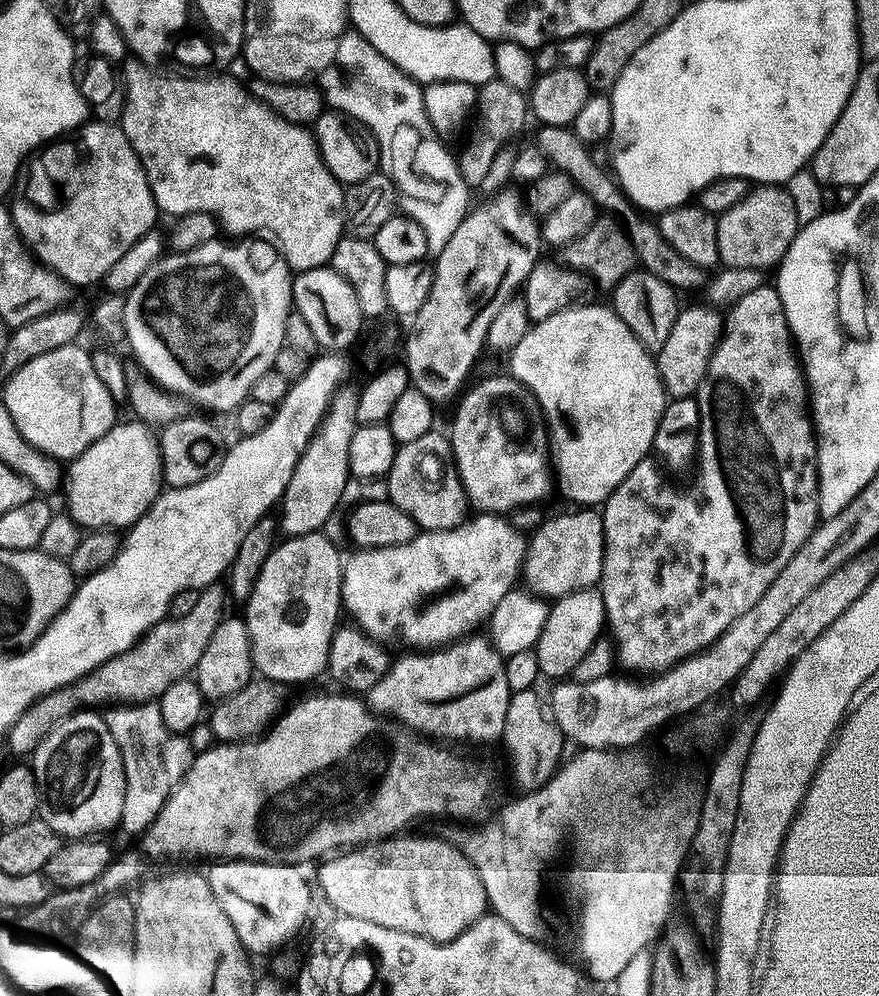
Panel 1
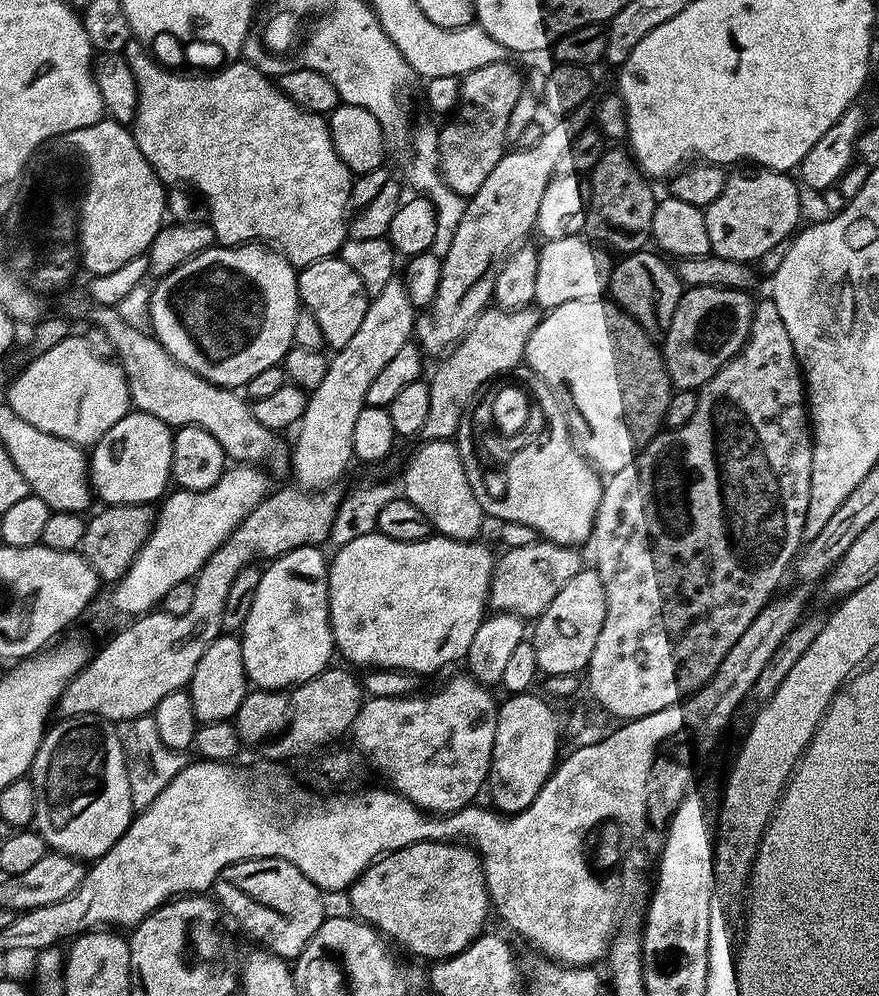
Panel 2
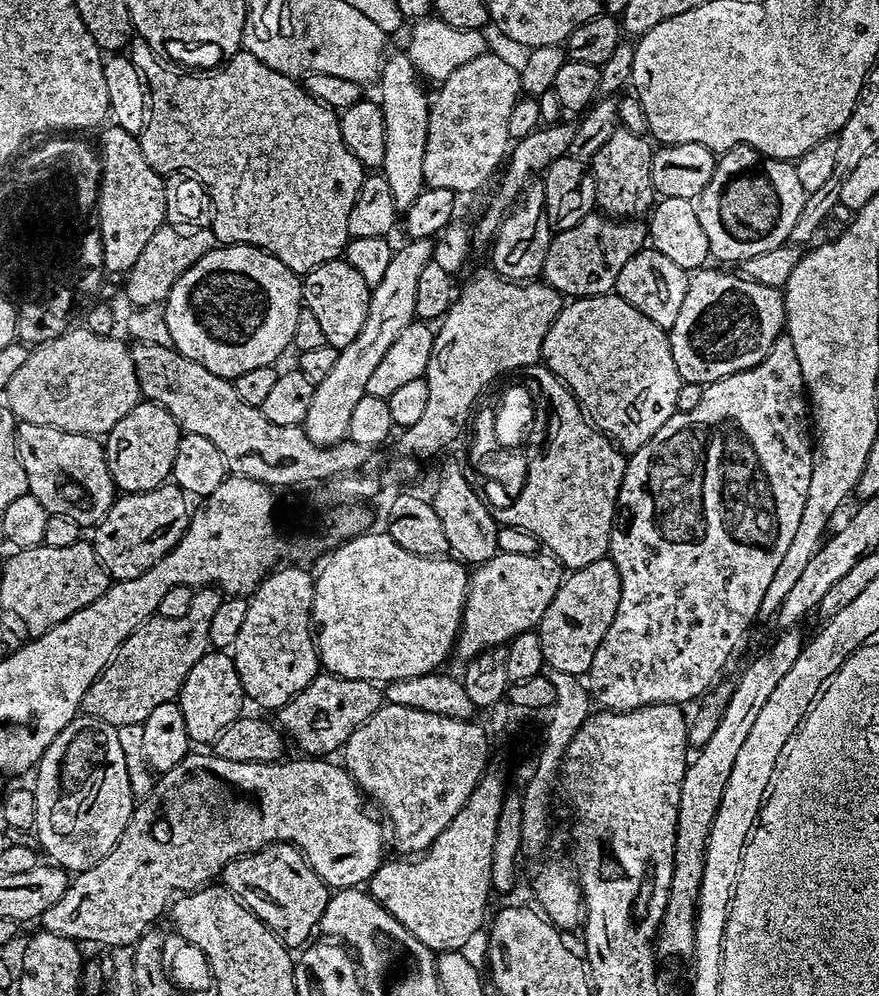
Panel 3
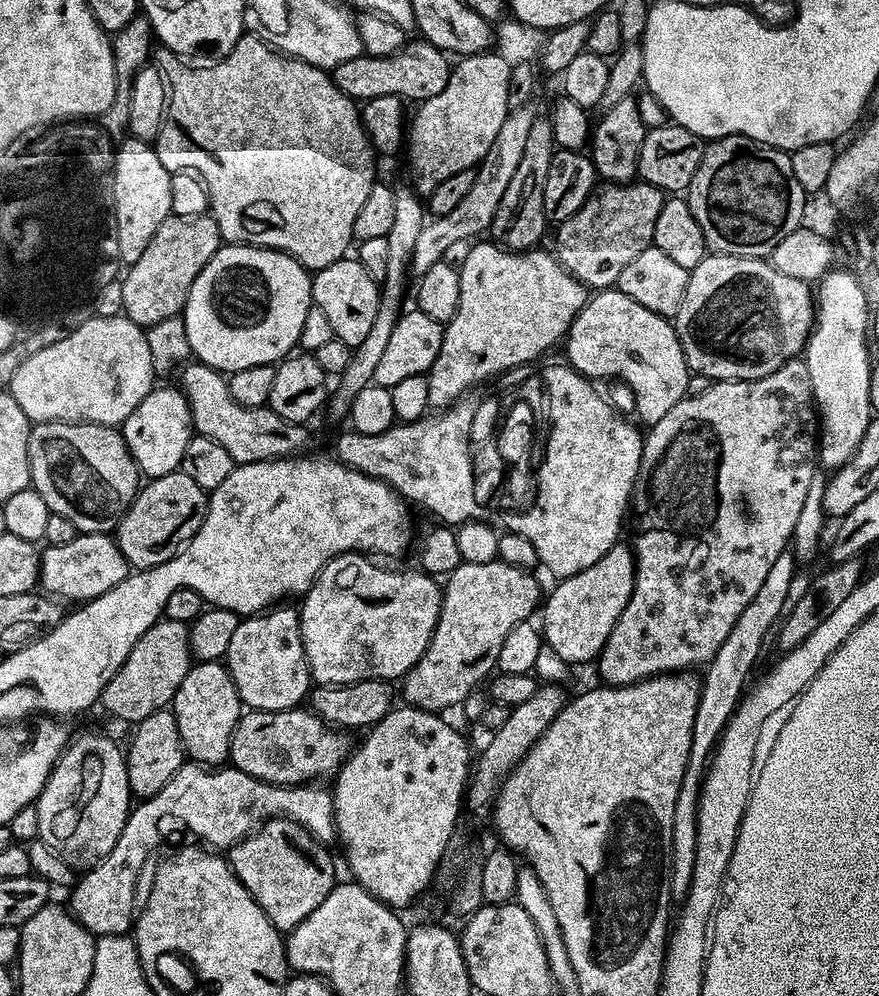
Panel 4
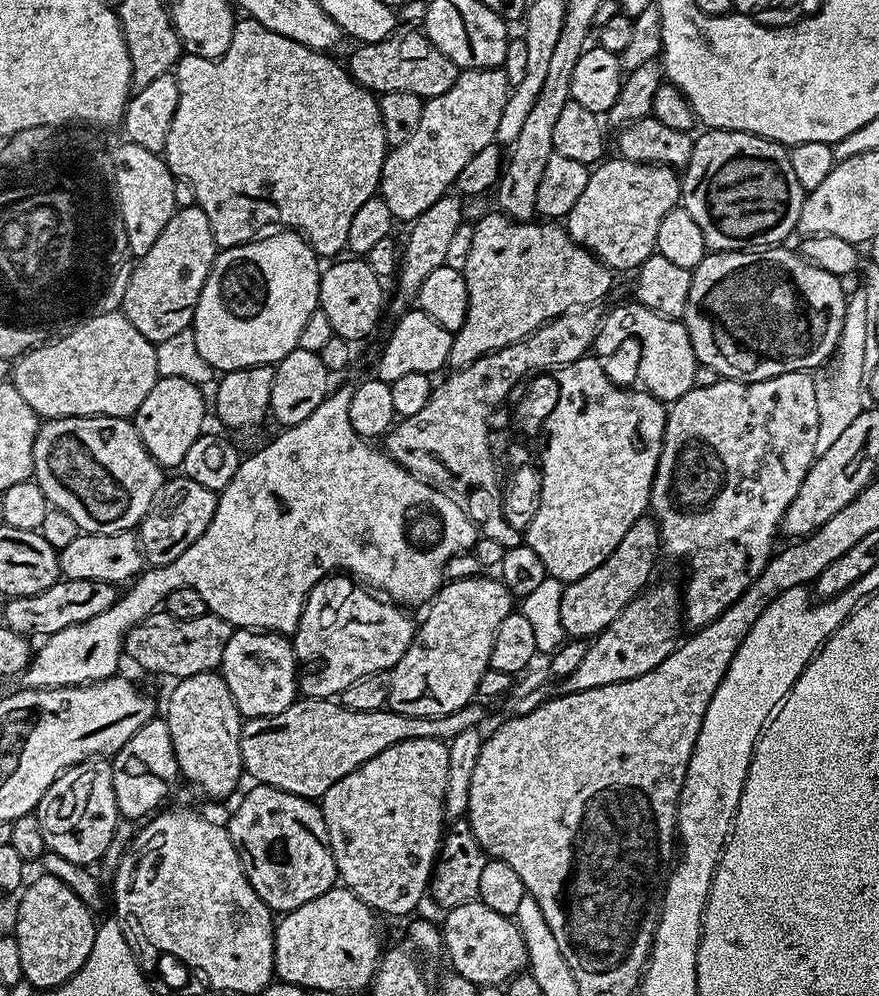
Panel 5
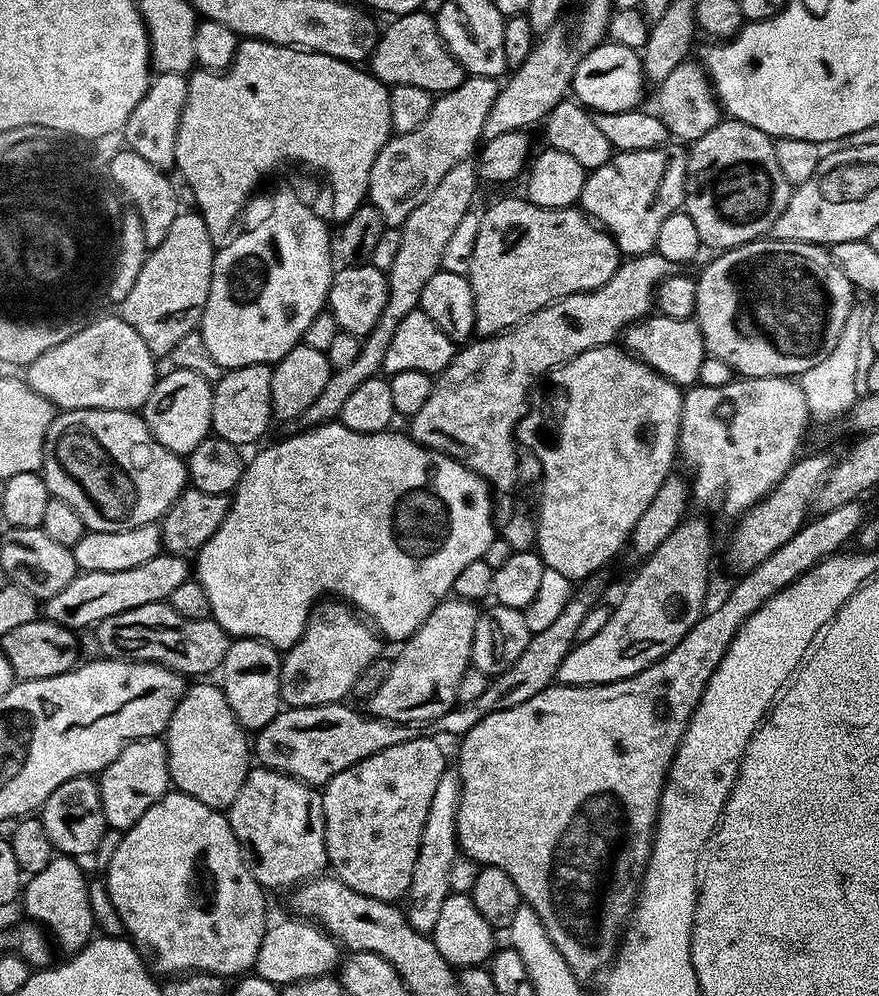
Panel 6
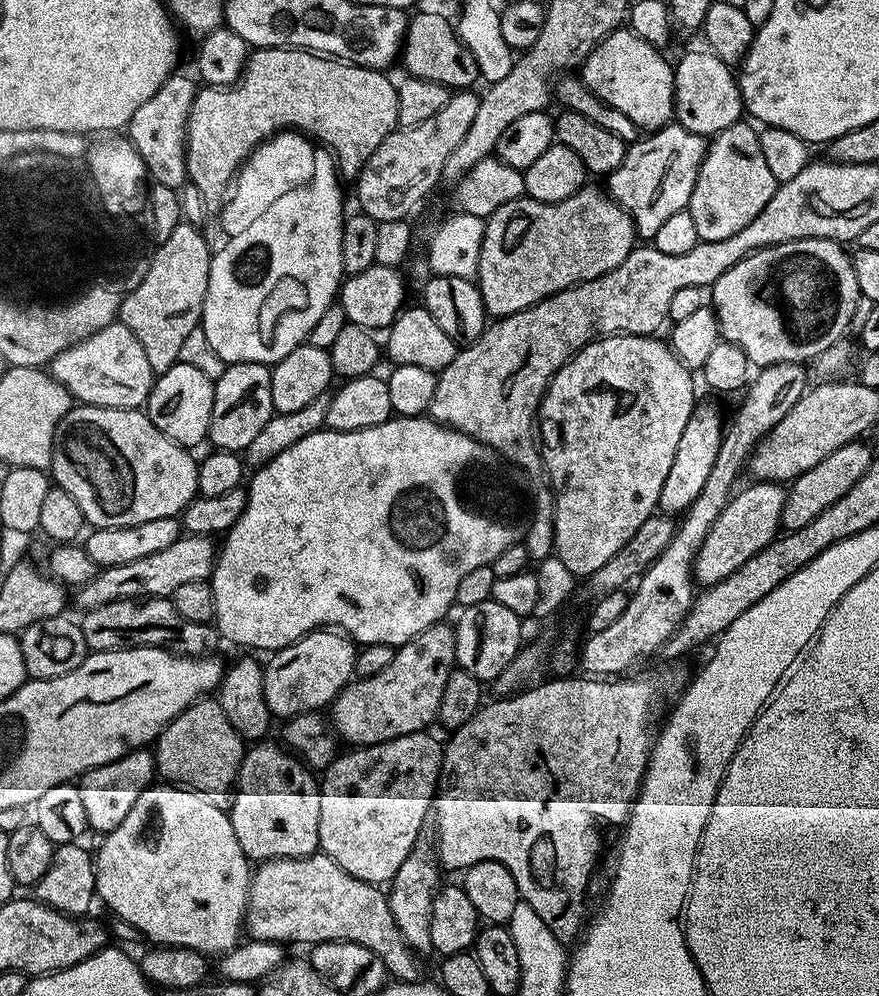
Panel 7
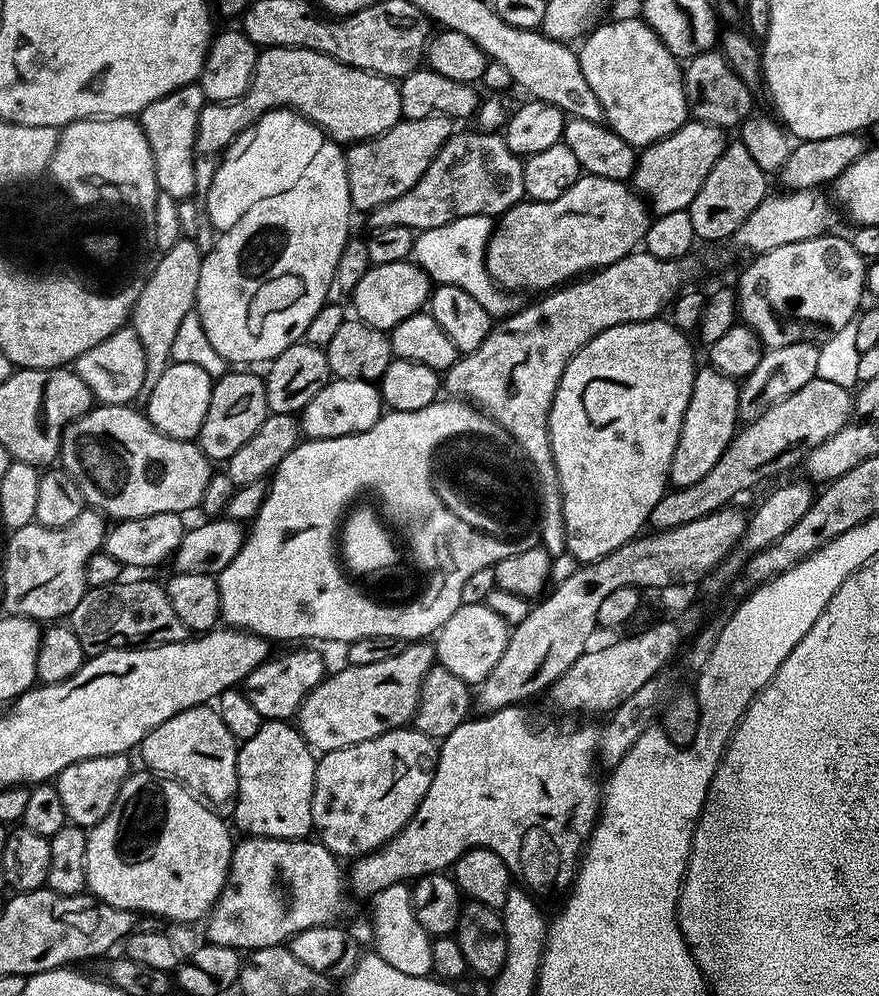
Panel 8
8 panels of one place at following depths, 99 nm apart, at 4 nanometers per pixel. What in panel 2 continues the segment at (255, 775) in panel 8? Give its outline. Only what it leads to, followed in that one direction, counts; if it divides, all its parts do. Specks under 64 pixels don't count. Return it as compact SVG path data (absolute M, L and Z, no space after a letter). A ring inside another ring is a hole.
M278 858L239 860L237 864L226 866L218 874L214 885L215 892L219 907L223 911L225 908L260 943L257 945L263 946L276 956L284 957L289 962L295 961L300 951L310 942L310 938L314 938L318 926L322 926L322 922L326 919L322 889L314 882L310 882L310 878L306 878L306 874L298 870L298 866Z

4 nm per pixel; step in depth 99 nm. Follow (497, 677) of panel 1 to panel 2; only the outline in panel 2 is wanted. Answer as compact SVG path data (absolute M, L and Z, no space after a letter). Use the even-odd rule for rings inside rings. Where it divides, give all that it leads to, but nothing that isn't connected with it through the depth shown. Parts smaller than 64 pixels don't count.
M468 674L456 676L441 692L436 692L433 696L376 696L365 699L364 705L358 710L358 718L354 718L350 729L350 737L356 743L355 751L359 753L365 761L368 760L385 776L387 783L391 785L400 795L405 796L410 802L414 802L419 808L433 814L447 814L456 812L459 808L467 808L469 804L477 799L476 795L488 782L488 771L492 765L492 751L494 750L494 726L496 725L496 709L498 707L497 697L492 697L487 687L473 680Z

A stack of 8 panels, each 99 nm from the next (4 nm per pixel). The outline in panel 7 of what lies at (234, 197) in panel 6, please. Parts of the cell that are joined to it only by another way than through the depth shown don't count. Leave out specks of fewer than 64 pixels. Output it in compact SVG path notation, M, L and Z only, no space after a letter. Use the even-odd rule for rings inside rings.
M258 48L249 55L248 61L244 64L244 72L240 75L240 79L236 81L234 86L227 88L201 87L194 98L194 106L190 110L190 118L188 119L186 166L188 167L188 179L191 184L198 188L203 200L203 207L208 210L209 208L213 208L213 210L219 209L229 195L230 185L235 181L237 172L243 167L245 160L260 144L271 139L276 133L285 130L295 130L303 133L313 141L319 142L334 157L338 165L339 175L344 178L347 178L347 176L348 178L355 178L362 170L366 158L370 158L370 154L374 154L374 150L378 150L378 146L382 146L384 139L390 133L396 131L398 127L398 94L396 93L396 84L394 80L384 75L388 74L374 68L363 68L343 60L329 58L314 52L306 52L303 48Z

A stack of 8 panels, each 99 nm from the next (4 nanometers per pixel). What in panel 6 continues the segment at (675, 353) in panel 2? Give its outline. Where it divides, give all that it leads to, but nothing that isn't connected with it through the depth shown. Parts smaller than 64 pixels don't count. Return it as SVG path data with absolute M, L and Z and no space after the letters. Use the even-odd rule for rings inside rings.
M761 239L760 244L757 242L745 242L736 245L735 248L725 249L719 253L718 258L712 262L707 261L704 270L696 279L698 286L697 307L695 318L700 321L702 334L706 339L706 346L709 355L716 358L725 359L730 366L736 370L737 375L741 377L758 378L766 376L783 376L796 378L801 376L812 366L816 366L818 362L824 360L838 343L842 330L845 329L846 321L849 315L858 306L855 300L854 282L850 282L850 274L846 274L846 270L840 262L839 255L833 249L828 248L824 244L818 242L790 242L789 240L765 240Z

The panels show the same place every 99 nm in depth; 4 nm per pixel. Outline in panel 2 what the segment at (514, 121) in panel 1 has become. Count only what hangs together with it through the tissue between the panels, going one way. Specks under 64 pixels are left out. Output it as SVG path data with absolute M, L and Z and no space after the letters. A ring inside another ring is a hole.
M507 59L490 62L490 66L481 66L479 70L470 70L460 82L460 103L451 117L452 120L443 129L439 129L440 138L440 175L452 191L462 197L470 197L486 182L490 170L498 166L504 157L506 145L506 126L510 122L510 113L526 92L526 84Z

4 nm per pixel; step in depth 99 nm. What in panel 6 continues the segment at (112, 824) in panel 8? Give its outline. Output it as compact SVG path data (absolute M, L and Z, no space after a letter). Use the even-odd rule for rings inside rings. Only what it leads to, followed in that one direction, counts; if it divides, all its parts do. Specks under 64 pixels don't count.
M169 790L161 800L150 806L150 810L146 810L146 814L142 814L142 818L138 818L138 822L134 822L132 828L127 829L121 836L124 837L117 842L116 849L113 850L112 857L108 860L106 883L113 905L117 908L117 912L124 923L124 931L134 941L137 949L150 960L152 956L153 961L151 960L151 963L153 965L156 963L162 971L168 972L164 974L212 972L215 976L236 978L247 973L256 963L258 946L262 946L266 927L266 921L264 921L264 896L266 896L266 892L250 874L248 863L244 860L243 852L240 851L240 844L236 840L234 830L228 825L227 815L223 811L198 802L198 798L188 796L184 792Z

